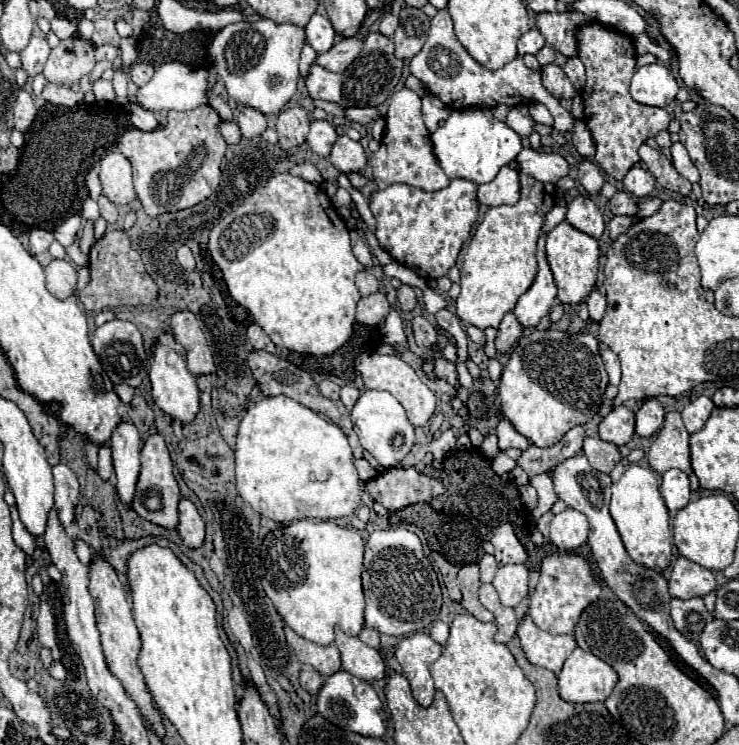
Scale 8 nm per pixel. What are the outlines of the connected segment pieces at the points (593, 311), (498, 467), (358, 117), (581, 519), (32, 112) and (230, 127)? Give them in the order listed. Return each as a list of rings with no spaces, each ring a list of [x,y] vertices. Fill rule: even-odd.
[[[593,287],[593,291],[587,295],[587,305],[589,305],[589,315],[593,321],[601,321],[603,319],[603,313],[605,313],[605,295],[601,295],[597,291],[597,287]]]
[[[499,451],[499,453],[497,453],[497,457],[493,459],[493,471],[495,471],[497,475],[509,473],[509,471],[511,471],[511,469],[515,469],[515,467],[517,467],[517,461],[509,459],[509,457],[507,457],[507,453],[503,453],[503,451]]]
[[[347,107],[345,117],[349,121],[357,121],[361,125],[367,125],[367,123],[379,119],[379,111],[375,107]]]
[[[567,507],[563,513],[555,515],[551,521],[549,539],[555,547],[563,551],[575,551],[583,543],[587,543],[587,519],[583,513]]]
[[[21,89],[19,95],[17,95],[17,101],[15,101],[15,105],[13,105],[15,129],[25,131],[25,129],[33,123],[35,115],[37,115],[37,107],[35,107],[35,103],[33,103],[33,97],[31,97],[25,89]]]
[[[221,121],[219,131],[221,131],[221,135],[225,137],[225,141],[227,141],[229,145],[233,145],[233,143],[237,143],[237,141],[241,139],[241,131],[239,131],[239,127],[235,125],[235,121]]]

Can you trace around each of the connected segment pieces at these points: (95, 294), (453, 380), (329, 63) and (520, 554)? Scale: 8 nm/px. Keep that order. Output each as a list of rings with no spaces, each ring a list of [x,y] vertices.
[[[107,231],[89,251],[89,285],[79,293],[79,299],[85,309],[89,311],[103,311],[107,307],[139,307],[139,305],[153,305],[159,297],[159,287],[145,271],[141,255],[131,249],[129,237],[123,231]]]
[[[437,359],[437,363],[435,363],[435,373],[437,373],[437,377],[445,379],[445,381],[451,383],[453,387],[459,387],[455,363],[451,363],[451,361],[447,361],[447,359]]]
[[[357,37],[337,39],[337,43],[329,51],[317,55],[315,63],[321,63],[323,67],[327,67],[333,73],[341,73],[355,61],[361,49],[363,49],[363,39],[357,39]]]
[[[509,523],[499,525],[497,529],[493,529],[491,533],[491,543],[495,547],[495,559],[499,565],[507,565],[507,563],[525,563],[527,561],[527,551],[521,545],[521,541],[517,539],[513,527]]]

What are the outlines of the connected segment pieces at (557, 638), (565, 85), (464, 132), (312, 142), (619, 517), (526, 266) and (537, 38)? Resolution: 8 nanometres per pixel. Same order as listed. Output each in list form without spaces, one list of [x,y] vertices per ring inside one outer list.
[[[525,617],[519,623],[517,635],[521,639],[527,659],[537,667],[545,667],[545,669],[553,671],[555,675],[559,675],[565,659],[577,647],[573,635],[551,635],[551,633],[539,629],[531,621],[531,617]]]
[[[545,65],[543,67],[543,87],[555,97],[555,99],[573,99],[577,95],[577,89],[567,79],[563,69],[559,65]]]
[[[455,109],[449,119],[431,133],[433,153],[449,179],[469,179],[473,183],[489,183],[495,179],[497,171],[503,165],[509,165],[521,151],[521,137],[507,127],[503,121],[497,121],[491,109]]]
[[[311,121],[311,131],[307,137],[307,143],[317,155],[329,157],[329,151],[333,147],[335,139],[337,139],[335,127],[329,121]]]
[[[631,465],[623,477],[613,483],[613,499],[611,499],[611,517],[617,525],[617,531],[623,539],[627,553],[635,563],[643,567],[651,567],[655,571],[663,571],[671,561],[671,531],[669,531],[669,511],[659,493],[659,483],[655,479],[653,469]]]
[[[521,175],[521,201],[517,205],[499,205],[499,207],[491,207],[483,221],[479,223],[467,253],[463,257],[463,265],[461,265],[461,293],[455,299],[457,305],[457,317],[467,323],[467,325],[475,325],[479,329],[487,329],[487,327],[497,327],[497,323],[501,323],[503,315],[507,315],[517,299],[531,287],[535,275],[537,275],[537,241],[539,235],[543,233],[541,227],[545,223],[545,215],[551,211],[551,207],[555,205],[555,193],[547,193],[545,183],[537,181],[537,179],[529,179],[527,175]]]
[[[533,27],[529,29],[521,39],[519,39],[519,55],[525,55],[525,53],[537,53],[539,49],[543,49],[547,45],[547,41],[543,39],[543,35]]]

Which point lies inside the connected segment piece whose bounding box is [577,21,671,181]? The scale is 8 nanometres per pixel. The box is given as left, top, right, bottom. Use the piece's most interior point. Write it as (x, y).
(619, 124)

